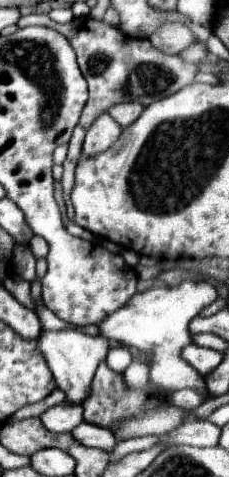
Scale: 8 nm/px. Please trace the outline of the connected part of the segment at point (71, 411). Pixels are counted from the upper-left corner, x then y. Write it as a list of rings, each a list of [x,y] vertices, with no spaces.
[[[61,403],[61,405],[53,407],[53,409],[49,409],[47,413],[43,413],[41,421],[53,433],[73,431],[83,421],[83,407],[81,405],[69,407],[69,405]]]

